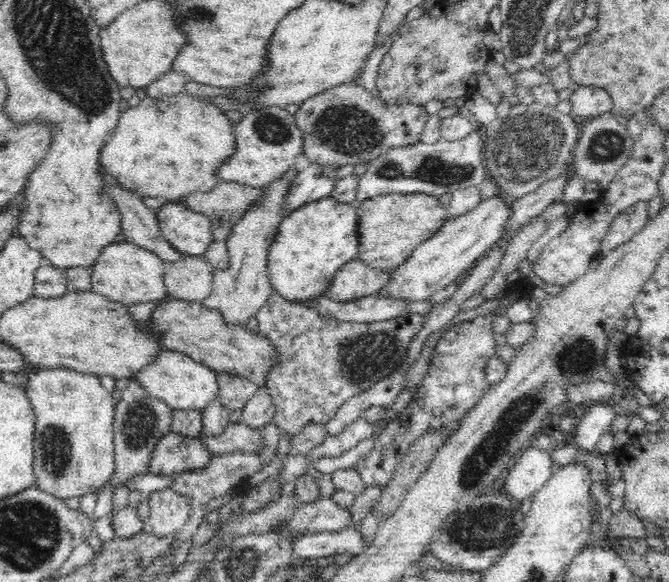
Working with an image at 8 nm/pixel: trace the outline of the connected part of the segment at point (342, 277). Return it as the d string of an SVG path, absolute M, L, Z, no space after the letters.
M357 258L338 270L326 296L336 302L350 302L354 298L375 295L390 282L390 278L392 275L388 271L371 268Z

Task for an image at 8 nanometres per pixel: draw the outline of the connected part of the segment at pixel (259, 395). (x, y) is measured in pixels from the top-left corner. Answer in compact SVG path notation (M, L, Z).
M266 386L259 387L258 392L246 402L246 406L238 414L250 428L263 430L268 422L274 421L276 407Z

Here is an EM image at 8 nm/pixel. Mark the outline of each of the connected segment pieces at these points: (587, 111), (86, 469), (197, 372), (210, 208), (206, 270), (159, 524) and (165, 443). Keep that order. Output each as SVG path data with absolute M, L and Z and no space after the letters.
M579 86L568 100L574 111L572 116L579 121L611 113L612 97L606 89Z
M31 367L25 393L28 395L34 415L34 463L36 487L46 494L65 501L97 493L110 484L116 471L114 448L115 399L111 388L104 386L96 374L84 374L69 368Z
M168 349L160 350L156 360L144 366L138 374L131 377L140 382L140 385L154 397L162 399L170 408L176 410L202 410L206 408L212 400L218 398L218 377L216 371L194 361L187 354L171 351Z
M222 180L210 192L192 193L178 201L194 212L205 214L212 221L215 240L226 243L232 226L262 198L264 189Z
M188 255L168 265L164 284L174 299L202 302L214 290L214 267L202 256Z
M174 490L154 492L148 496L152 533L158 537L174 535L190 519L192 513L189 499Z
M170 431L154 448L151 473L171 476L210 467L213 454L198 438Z

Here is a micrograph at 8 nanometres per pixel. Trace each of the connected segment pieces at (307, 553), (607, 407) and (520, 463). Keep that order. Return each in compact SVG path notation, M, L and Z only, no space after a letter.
M352 526L341 532L320 531L298 534L298 538L292 544L292 554L295 560L320 558L344 554L344 552L350 552L356 556L364 553L368 547L361 532Z
M611 402L591 404L584 413L578 415L574 437L569 440L576 448L591 453L596 450L602 435L610 433L610 426L616 416L618 414Z
M527 445L508 474L505 495L527 507L552 477L552 464L546 450Z

